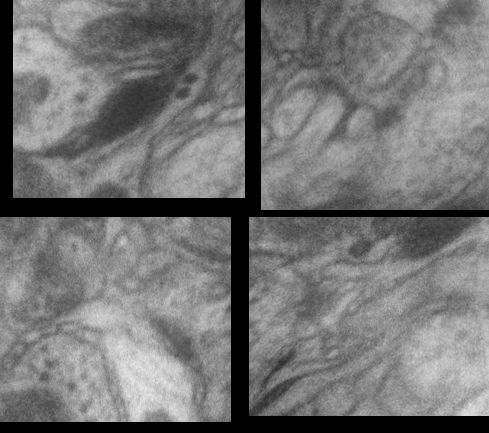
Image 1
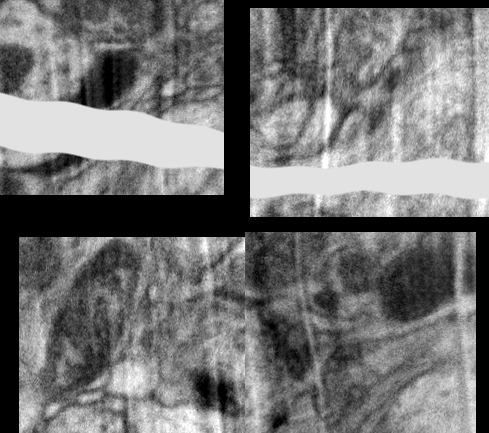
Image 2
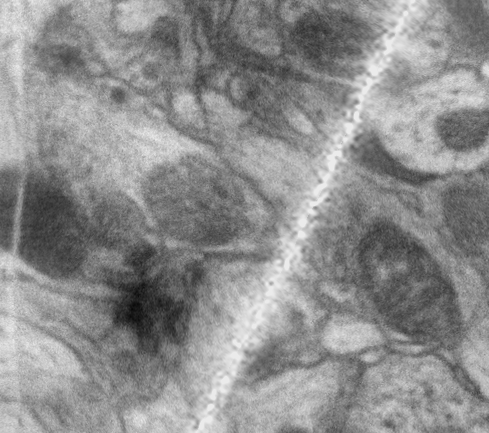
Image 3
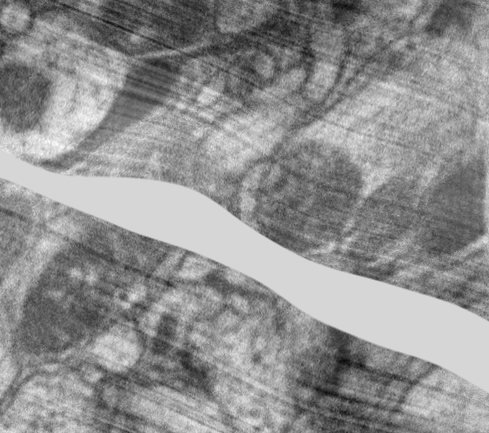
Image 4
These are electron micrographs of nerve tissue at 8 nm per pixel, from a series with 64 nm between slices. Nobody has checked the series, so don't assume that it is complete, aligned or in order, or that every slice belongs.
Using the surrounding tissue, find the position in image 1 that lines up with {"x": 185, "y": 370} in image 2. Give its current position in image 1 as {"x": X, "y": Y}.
{"x": 156, "y": 316}

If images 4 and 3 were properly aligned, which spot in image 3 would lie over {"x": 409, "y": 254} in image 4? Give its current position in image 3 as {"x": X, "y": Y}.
{"x": 91, "y": 269}

